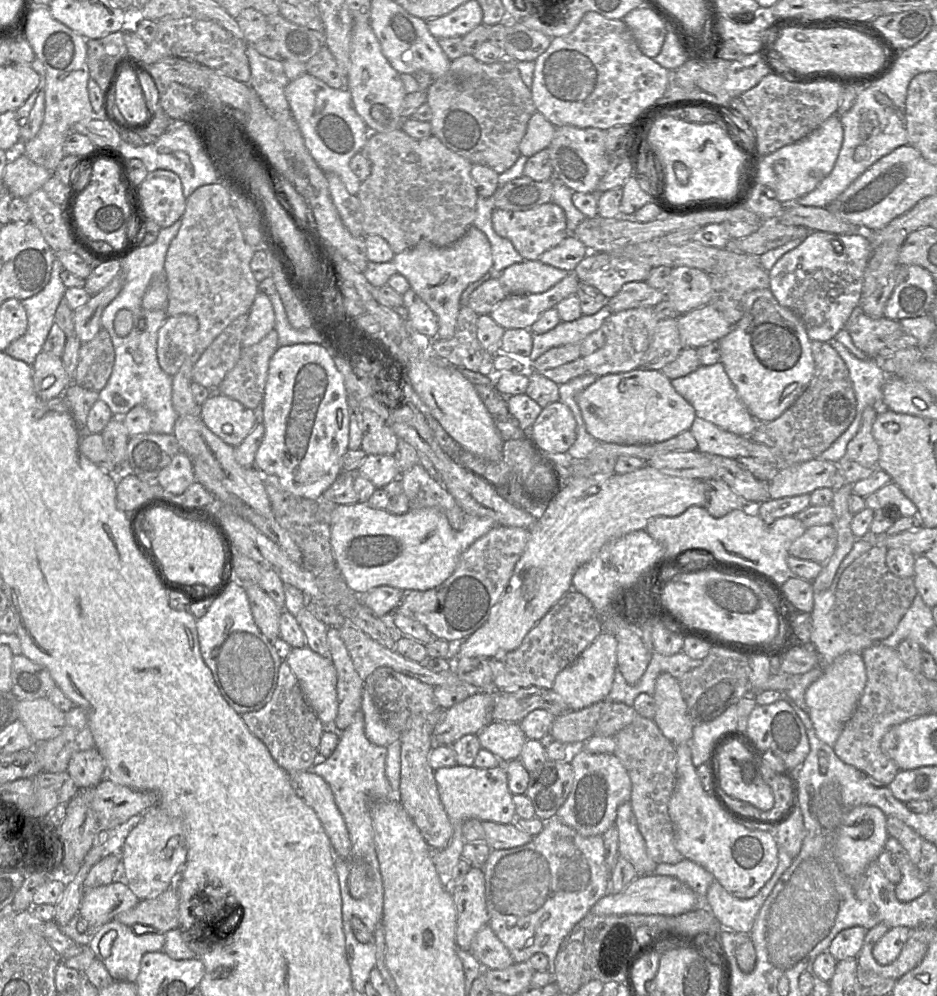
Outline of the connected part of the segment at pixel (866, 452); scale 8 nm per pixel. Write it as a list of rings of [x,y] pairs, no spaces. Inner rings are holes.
[[[868,406],[864,409],[860,428],[853,439],[848,443],[846,456],[868,468],[877,467],[879,446],[872,434],[872,426],[877,416],[877,410]]]

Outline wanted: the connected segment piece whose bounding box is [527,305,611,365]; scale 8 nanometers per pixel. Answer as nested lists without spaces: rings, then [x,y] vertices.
[[[605,305],[593,315],[583,315],[574,321],[561,321],[555,328],[543,334],[533,334],[533,347],[527,359],[531,365],[539,356],[551,348],[577,343],[598,330],[611,314]]]

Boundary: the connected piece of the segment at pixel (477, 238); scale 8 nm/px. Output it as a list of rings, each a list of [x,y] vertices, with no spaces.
[[[474,225],[455,243],[447,246],[435,246],[421,241],[412,248],[394,256],[397,272],[409,282],[415,293],[430,307],[438,320],[438,332],[435,339],[448,340],[455,333],[458,314],[461,308],[460,297],[473,282],[492,270],[493,259],[487,236]]]

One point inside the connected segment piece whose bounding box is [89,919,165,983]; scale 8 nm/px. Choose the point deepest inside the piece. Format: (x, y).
(120, 948)

